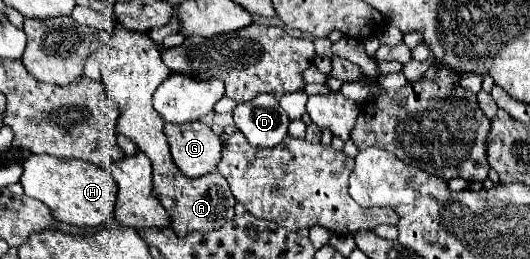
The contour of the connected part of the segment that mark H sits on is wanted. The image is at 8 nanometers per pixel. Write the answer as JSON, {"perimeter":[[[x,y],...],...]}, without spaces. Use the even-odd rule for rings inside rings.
{"perimeter":[[[29,155],[23,167],[25,171],[21,177],[21,185],[25,189],[25,195],[45,203],[57,221],[75,227],[97,227],[113,219],[117,183],[109,169],[87,161],[59,159],[53,155]]]}

